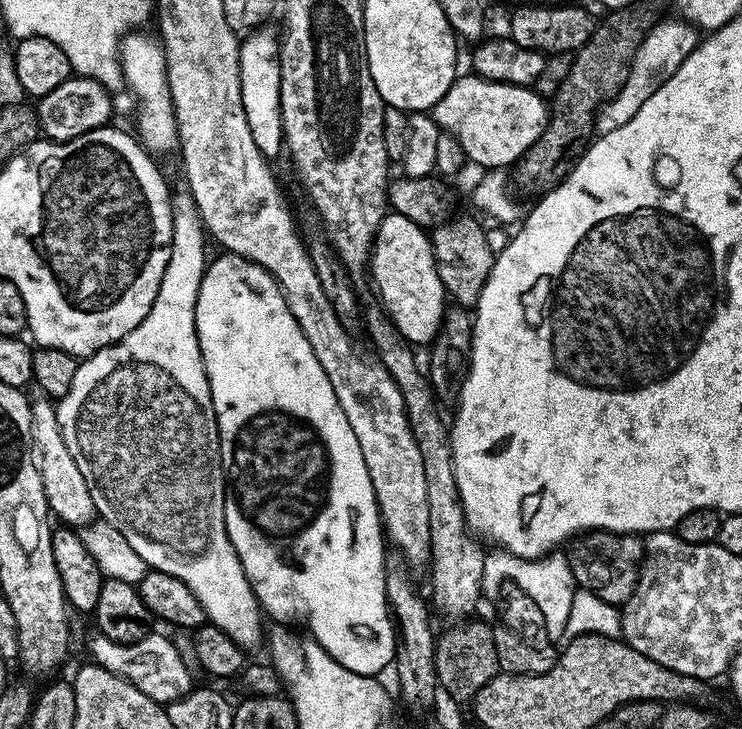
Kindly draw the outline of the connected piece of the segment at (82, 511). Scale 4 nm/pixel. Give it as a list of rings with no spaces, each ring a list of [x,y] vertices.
[[[33,399],[32,405],[32,443],[38,457],[40,477],[44,483],[44,493],[49,513],[56,516],[68,526],[87,526],[93,523],[96,507],[90,498],[90,490],[86,486],[86,478],[82,478],[82,470],[78,470],[78,462],[74,462],[74,454],[70,454],[70,446],[62,438],[62,430],[58,426],[56,404],[51,399]]]

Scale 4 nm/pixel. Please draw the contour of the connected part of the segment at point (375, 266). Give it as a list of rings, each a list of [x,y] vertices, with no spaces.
[[[389,211],[376,231],[370,253],[372,284],[380,291],[379,303],[409,345],[431,345],[444,322],[446,289],[438,274],[436,254],[429,233],[402,214]]]

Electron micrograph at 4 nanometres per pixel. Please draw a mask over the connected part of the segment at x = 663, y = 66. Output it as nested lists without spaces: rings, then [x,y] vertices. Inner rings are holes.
[[[678,18],[672,20],[659,21],[645,33],[626,83],[620,88],[619,94],[606,103],[597,114],[594,128],[599,135],[603,136],[610,130],[616,130],[618,126],[625,125],[630,118],[634,118],[650,95],[662,85],[669,83],[675,77],[673,75],[677,75],[683,69],[686,58],[696,49],[700,41],[699,29],[687,21]]]

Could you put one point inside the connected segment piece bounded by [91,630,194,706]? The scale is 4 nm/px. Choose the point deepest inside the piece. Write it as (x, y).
(153, 664)

